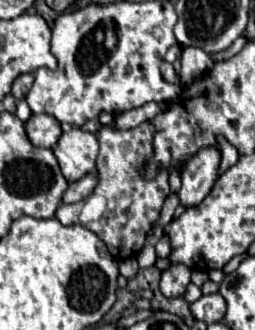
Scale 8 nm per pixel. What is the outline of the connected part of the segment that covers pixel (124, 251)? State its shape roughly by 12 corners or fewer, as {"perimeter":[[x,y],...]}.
{"perimeter":[[149,121],[97,131],[101,219],[85,223],[115,259],[135,257],[169,195],[139,173]]}

